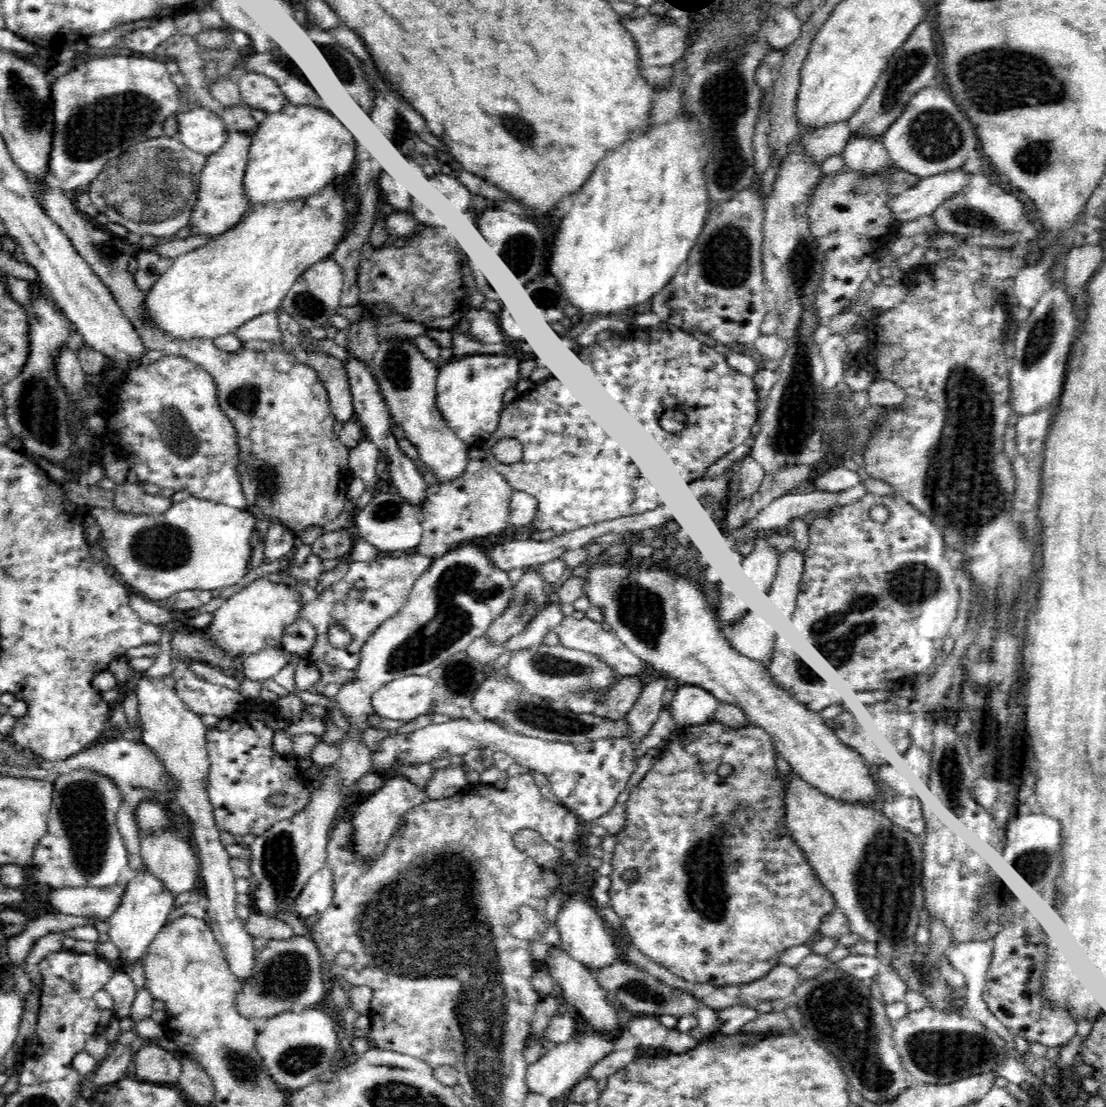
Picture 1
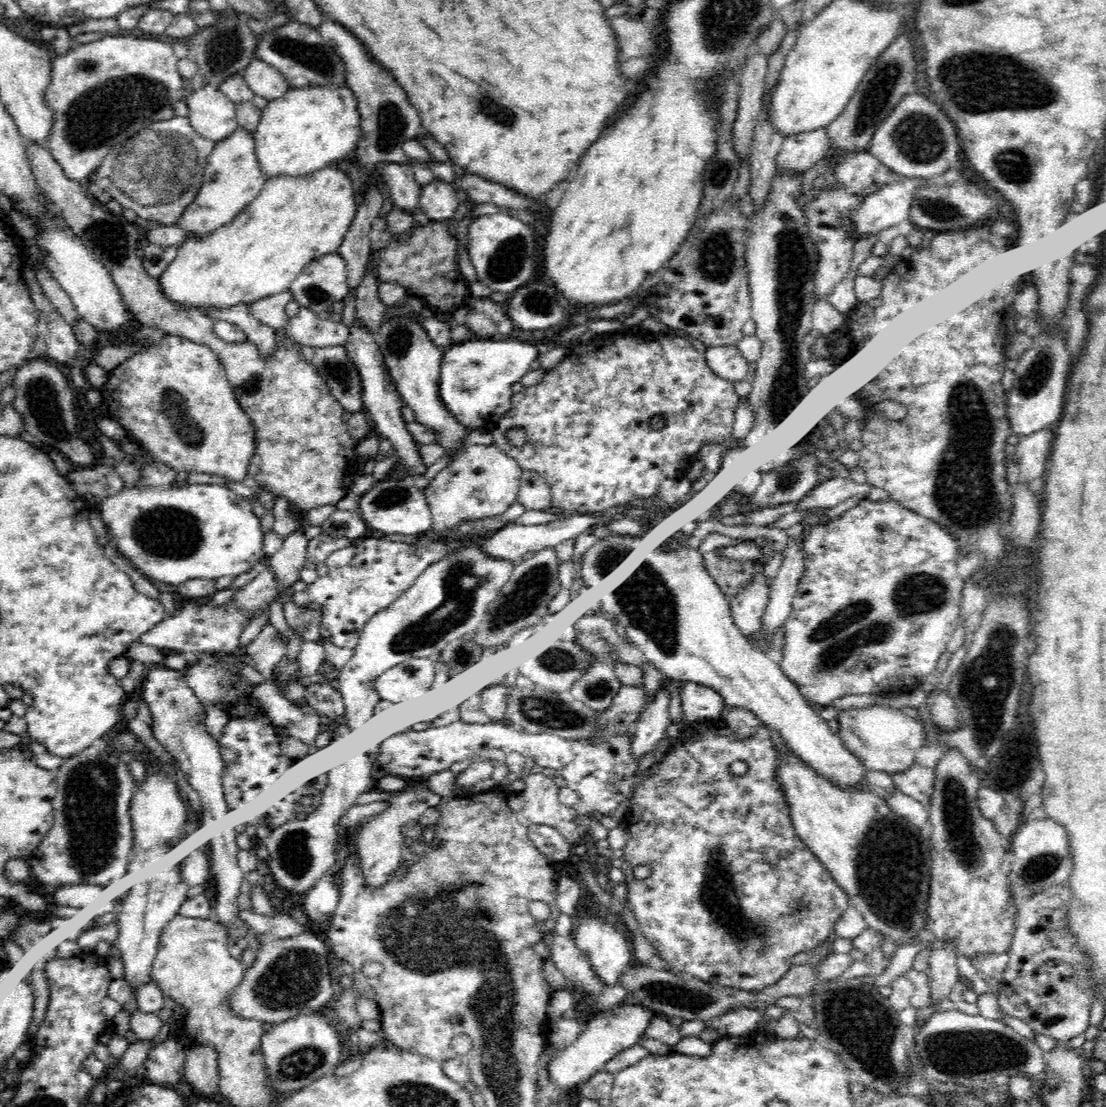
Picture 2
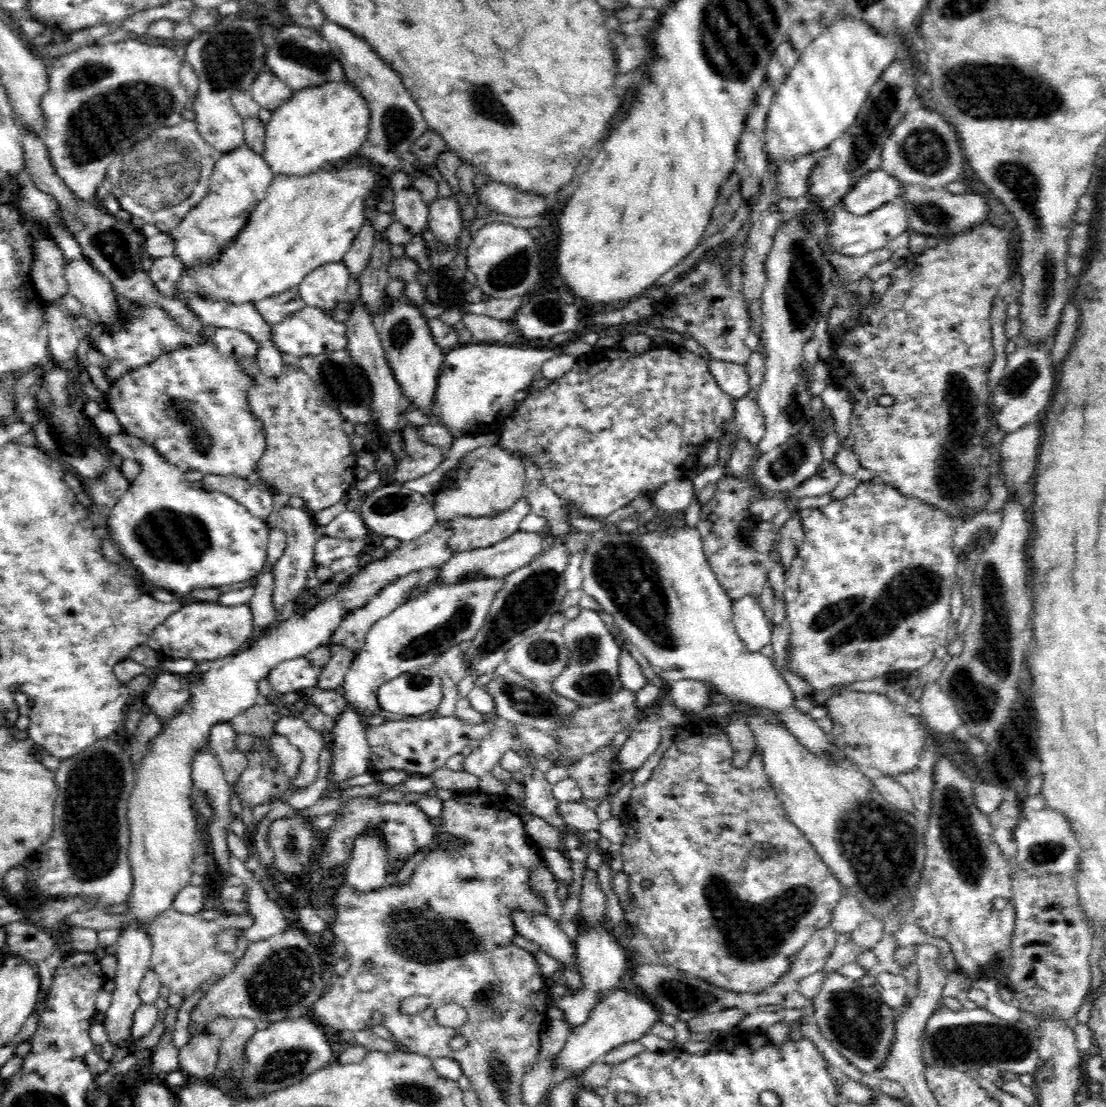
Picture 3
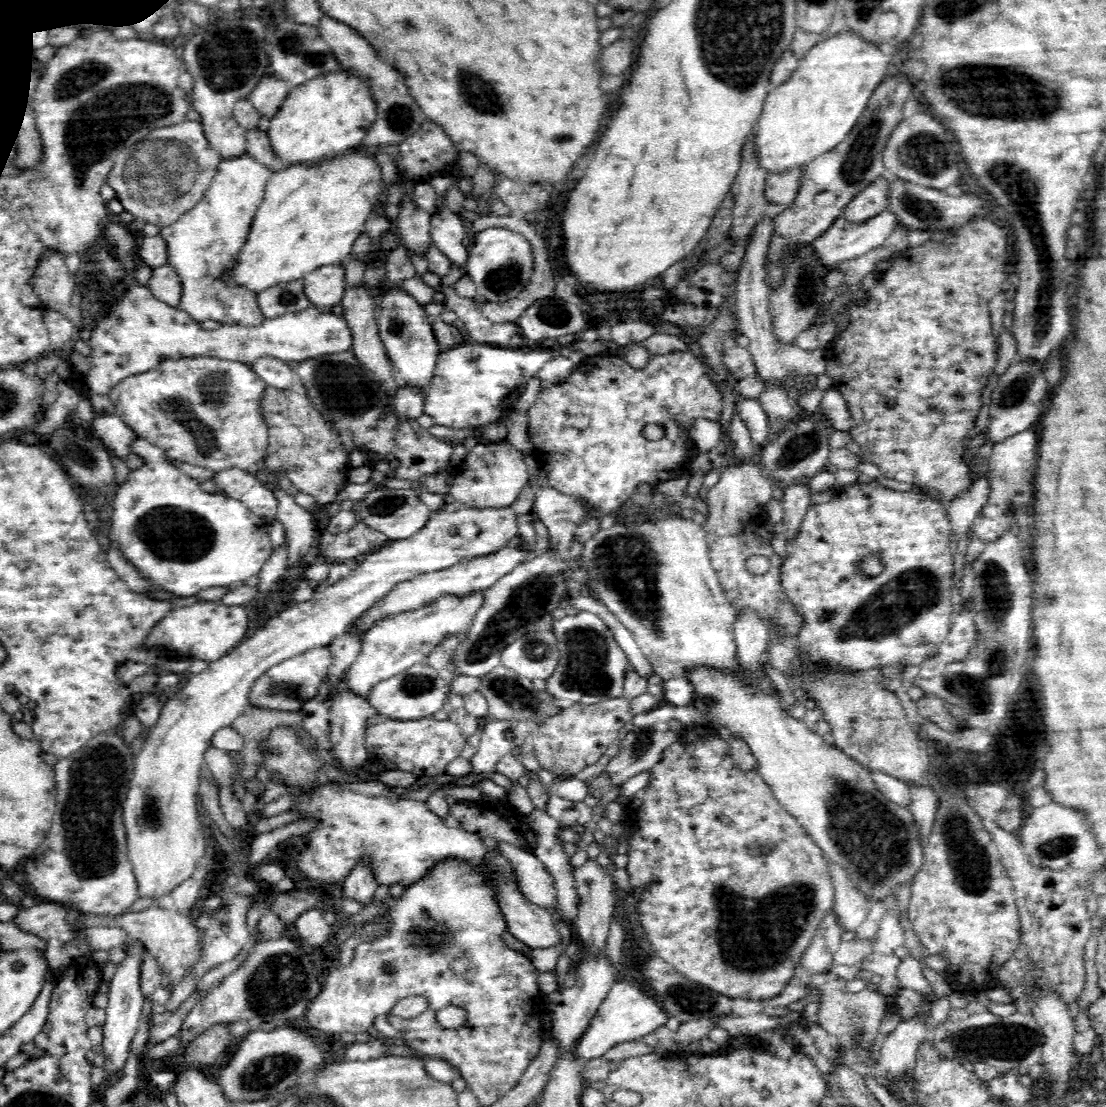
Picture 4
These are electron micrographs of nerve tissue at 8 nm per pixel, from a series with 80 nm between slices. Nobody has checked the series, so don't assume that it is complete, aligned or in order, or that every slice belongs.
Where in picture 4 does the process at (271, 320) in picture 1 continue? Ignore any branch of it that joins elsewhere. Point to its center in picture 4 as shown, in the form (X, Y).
(287, 297)

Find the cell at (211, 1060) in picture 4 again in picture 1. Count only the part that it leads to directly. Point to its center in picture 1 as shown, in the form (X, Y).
(195, 1081)

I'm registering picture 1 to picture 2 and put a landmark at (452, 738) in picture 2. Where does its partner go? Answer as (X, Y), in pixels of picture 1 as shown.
(435, 738)

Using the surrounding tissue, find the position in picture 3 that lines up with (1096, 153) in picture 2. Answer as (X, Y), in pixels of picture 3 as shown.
(1102, 161)

